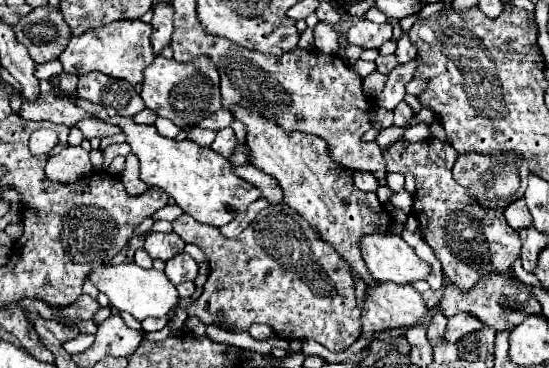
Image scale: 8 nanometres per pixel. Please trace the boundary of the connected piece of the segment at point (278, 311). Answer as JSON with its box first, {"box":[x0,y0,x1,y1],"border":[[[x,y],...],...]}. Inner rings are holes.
{"box":[173,204,361,352],"border":[[[271,204],[261,210],[255,220],[241,232],[239,238],[223,238],[217,228],[207,224],[197,224],[193,216],[181,214],[173,222],[173,232],[177,232],[185,242],[197,244],[209,260],[209,280],[203,294],[187,308],[189,316],[197,316],[205,326],[215,324],[217,316],[223,316],[223,324],[229,332],[249,330],[253,324],[271,326],[273,334],[287,340],[307,340],[313,338],[331,352],[345,352],[361,336],[361,312],[355,304],[355,282],[351,280],[351,270],[345,260],[317,240],[315,230],[301,220],[287,204]]]}

